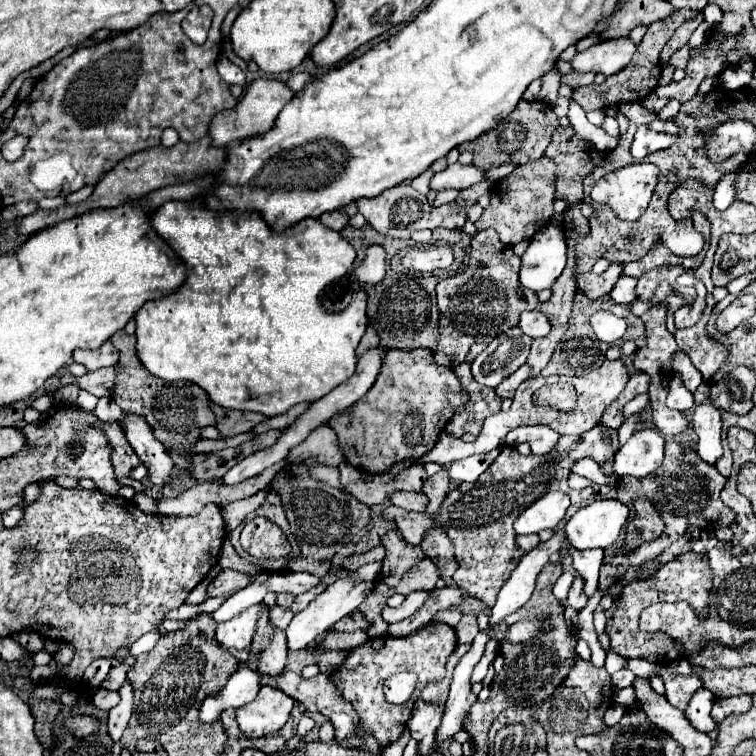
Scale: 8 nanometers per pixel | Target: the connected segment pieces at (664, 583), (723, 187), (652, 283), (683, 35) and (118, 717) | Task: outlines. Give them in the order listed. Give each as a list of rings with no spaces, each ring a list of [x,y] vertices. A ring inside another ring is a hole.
[[[684,552],[666,566],[658,570],[658,574],[652,576],[652,580],[638,580],[628,586],[624,586],[622,596],[614,602],[610,610],[606,610],[606,634],[610,638],[610,648],[624,656],[624,658],[644,658],[654,664],[668,664],[670,660],[680,656],[678,646],[666,632],[642,632],[638,628],[640,612],[656,602],[674,602],[674,600],[686,600],[690,606],[696,608],[696,612],[706,612],[706,600],[712,588],[712,570],[708,566],[706,554],[698,552]]]
[[[736,166],[728,174],[724,174],[720,178],[720,182],[716,184],[716,190],[714,190],[714,206],[718,210],[726,210],[736,200],[736,182],[738,182],[740,170],[742,170],[742,166]]]
[[[646,272],[638,278],[638,286],[636,286],[636,296],[640,300],[650,300],[654,296],[656,290],[656,272]]]
[[[698,14],[694,20],[684,22],[684,24],[674,32],[674,36],[666,42],[666,46],[664,46],[662,54],[660,54],[662,64],[666,64],[666,62],[670,60],[670,56],[672,56],[676,50],[680,50],[682,46],[686,46],[686,44],[688,44],[688,38],[692,36],[692,32],[698,28],[698,24],[700,24],[702,20],[704,20],[704,16],[702,16],[702,14]]]
[[[126,680],[124,686],[118,690],[120,692],[120,704],[114,706],[110,710],[110,718],[108,718],[108,734],[112,736],[112,740],[120,740],[124,730],[126,730],[126,724],[132,716],[132,710],[134,710],[134,698],[132,698],[132,686],[130,682]]]

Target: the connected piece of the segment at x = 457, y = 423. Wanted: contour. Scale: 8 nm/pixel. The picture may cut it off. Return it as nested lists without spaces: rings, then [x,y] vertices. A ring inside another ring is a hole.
[[[474,344],[470,354],[466,356],[466,360],[454,368],[454,374],[458,376],[462,388],[468,392],[468,402],[464,402],[462,410],[458,410],[456,418],[452,418],[446,426],[446,432],[450,432],[456,438],[460,438],[466,432],[476,436],[480,432],[486,416],[496,414],[502,404],[502,400],[496,396],[496,392],[492,388],[478,384],[472,376],[470,364],[482,348],[486,348],[486,344]]]

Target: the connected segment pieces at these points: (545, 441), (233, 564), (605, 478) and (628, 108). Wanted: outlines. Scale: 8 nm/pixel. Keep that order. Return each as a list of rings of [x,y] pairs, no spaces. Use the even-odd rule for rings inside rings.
[[[524,426],[510,430],[506,434],[506,444],[516,446],[520,442],[528,442],[534,454],[546,454],[558,442],[558,432],[548,426]]]
[[[228,535],[224,539],[224,544],[222,545],[218,564],[222,569],[236,568],[236,570],[248,572],[251,579],[254,579],[258,574],[265,571],[264,568],[254,565],[247,560],[239,557],[239,555],[234,552],[233,546],[230,546]]]
[[[592,458],[578,460],[572,471],[584,476],[584,478],[588,478],[588,480],[592,480],[592,482],[596,482],[598,486],[616,486],[616,480],[618,480],[618,476],[614,476],[614,474],[604,474],[600,470],[600,466]]]
[[[624,102],[619,105],[619,111],[629,120],[629,129],[622,136],[622,142],[628,142],[630,131],[636,131],[639,125],[646,124],[650,120],[656,120],[656,116],[646,110],[640,102]]]

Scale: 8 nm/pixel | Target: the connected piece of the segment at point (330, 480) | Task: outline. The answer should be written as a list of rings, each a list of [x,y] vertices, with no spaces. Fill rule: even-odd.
[[[312,464],[308,466],[308,472],[310,476],[318,478],[320,482],[326,482],[328,486],[338,486],[338,490],[344,490],[342,482],[340,482],[340,472],[336,466],[328,466],[328,464]]]

